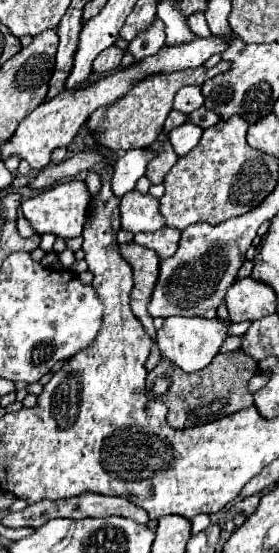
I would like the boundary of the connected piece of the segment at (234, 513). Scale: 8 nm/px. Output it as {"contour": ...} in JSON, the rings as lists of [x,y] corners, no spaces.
{"contour":[[[253,494],[249,498],[243,498],[243,500],[237,500],[229,512],[227,512],[227,518],[235,522],[235,526],[241,526],[259,506],[259,500],[261,500],[261,494]]]}

